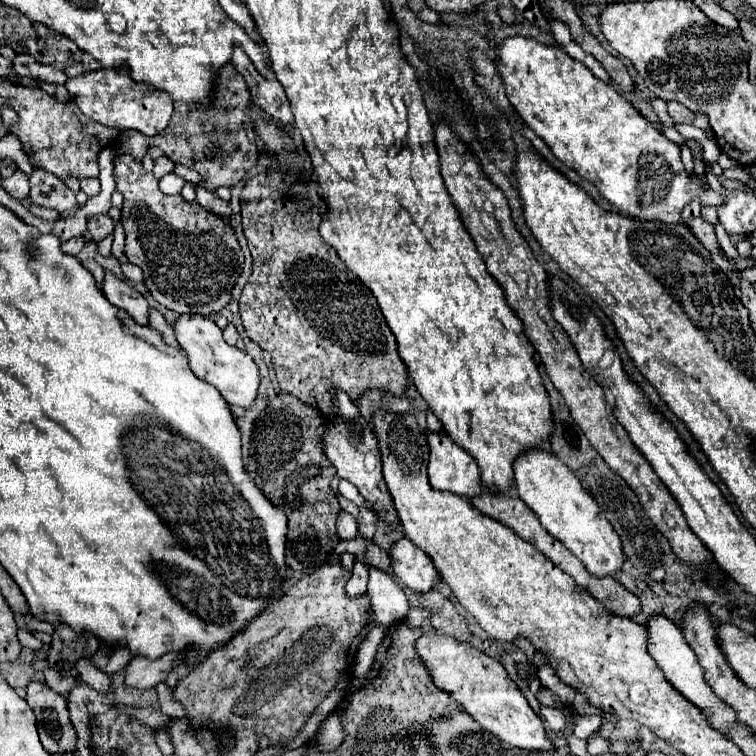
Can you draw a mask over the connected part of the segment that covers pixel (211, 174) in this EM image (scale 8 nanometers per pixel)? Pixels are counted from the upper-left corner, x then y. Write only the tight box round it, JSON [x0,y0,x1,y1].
[149,64,259,192]

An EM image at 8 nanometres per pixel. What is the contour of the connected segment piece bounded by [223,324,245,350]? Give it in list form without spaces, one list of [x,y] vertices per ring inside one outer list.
[[[229,324],[229,326],[223,330],[223,338],[225,338],[225,342],[227,342],[227,344],[231,344],[231,346],[237,346],[237,348],[245,350],[245,344],[243,344],[243,340],[239,338],[239,334],[237,334],[237,330],[235,330],[235,326],[233,326],[233,324]]]

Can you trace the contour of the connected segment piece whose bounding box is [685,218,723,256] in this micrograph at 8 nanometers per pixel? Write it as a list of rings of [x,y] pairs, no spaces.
[[[693,218],[693,220],[685,220],[685,226],[693,232],[693,236],[711,252],[711,254],[723,254],[721,246],[717,244],[717,236],[715,236],[715,228],[713,224],[709,224],[703,218]]]

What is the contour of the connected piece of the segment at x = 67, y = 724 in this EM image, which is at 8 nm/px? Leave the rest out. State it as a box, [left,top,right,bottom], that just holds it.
[25,682,75,754]

